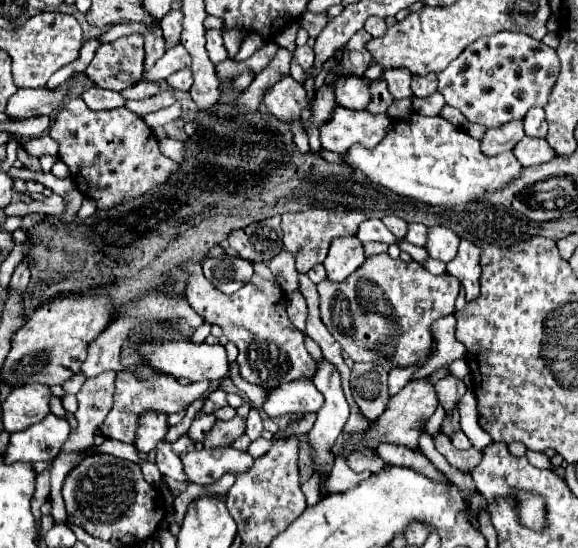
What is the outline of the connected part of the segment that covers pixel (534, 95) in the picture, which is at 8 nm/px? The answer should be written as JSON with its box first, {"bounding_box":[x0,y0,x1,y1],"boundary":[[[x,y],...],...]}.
{"bounding_box":[438,32,558,128],"boundary":[[[498,32],[478,38],[456,60],[452,60],[450,66],[438,74],[438,92],[442,92],[448,106],[458,108],[470,122],[482,124],[486,128],[496,128],[510,120],[524,118],[532,106],[546,106],[548,94],[556,84],[558,70],[558,54],[544,42],[532,40],[528,34],[520,32]]]}

